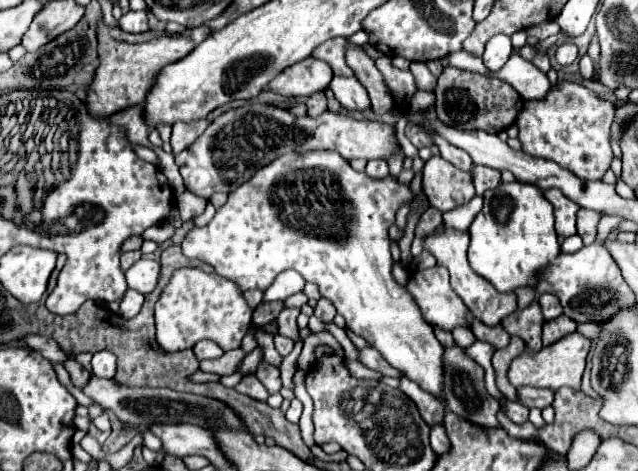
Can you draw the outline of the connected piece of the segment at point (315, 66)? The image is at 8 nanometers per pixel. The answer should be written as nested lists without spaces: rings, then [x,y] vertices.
[[[310,56],[306,62],[298,62],[278,74],[268,88],[282,96],[310,96],[326,90],[332,76],[334,72],[326,62]]]

